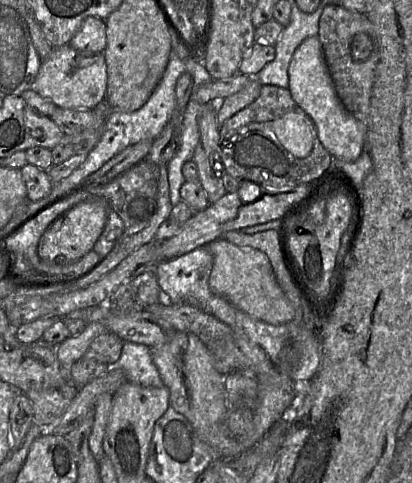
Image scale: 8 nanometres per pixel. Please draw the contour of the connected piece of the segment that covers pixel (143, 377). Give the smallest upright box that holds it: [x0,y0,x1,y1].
[115,341,164,387]

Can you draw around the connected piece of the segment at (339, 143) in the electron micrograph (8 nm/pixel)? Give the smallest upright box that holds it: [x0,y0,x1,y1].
[288,36,366,160]

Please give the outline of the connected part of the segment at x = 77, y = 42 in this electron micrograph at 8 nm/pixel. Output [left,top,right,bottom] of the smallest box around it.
[69,16,107,53]

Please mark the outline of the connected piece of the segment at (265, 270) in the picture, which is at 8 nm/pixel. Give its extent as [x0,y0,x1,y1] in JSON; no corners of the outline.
[208,238,295,325]

